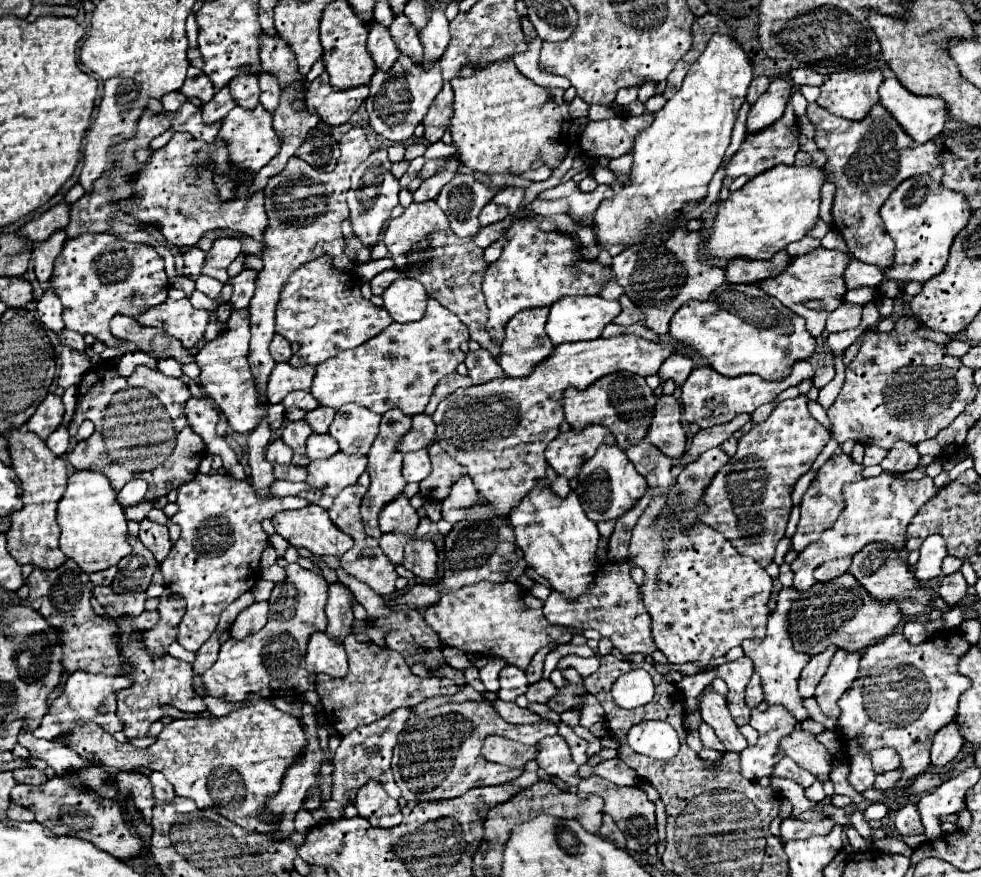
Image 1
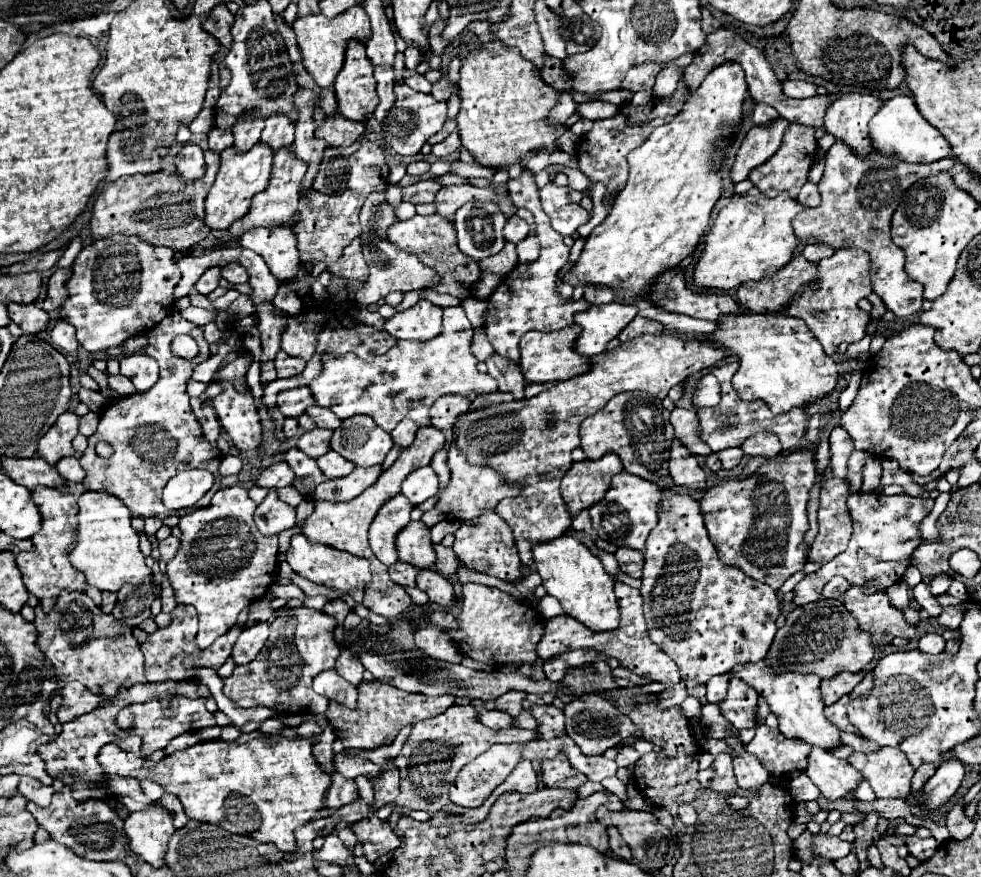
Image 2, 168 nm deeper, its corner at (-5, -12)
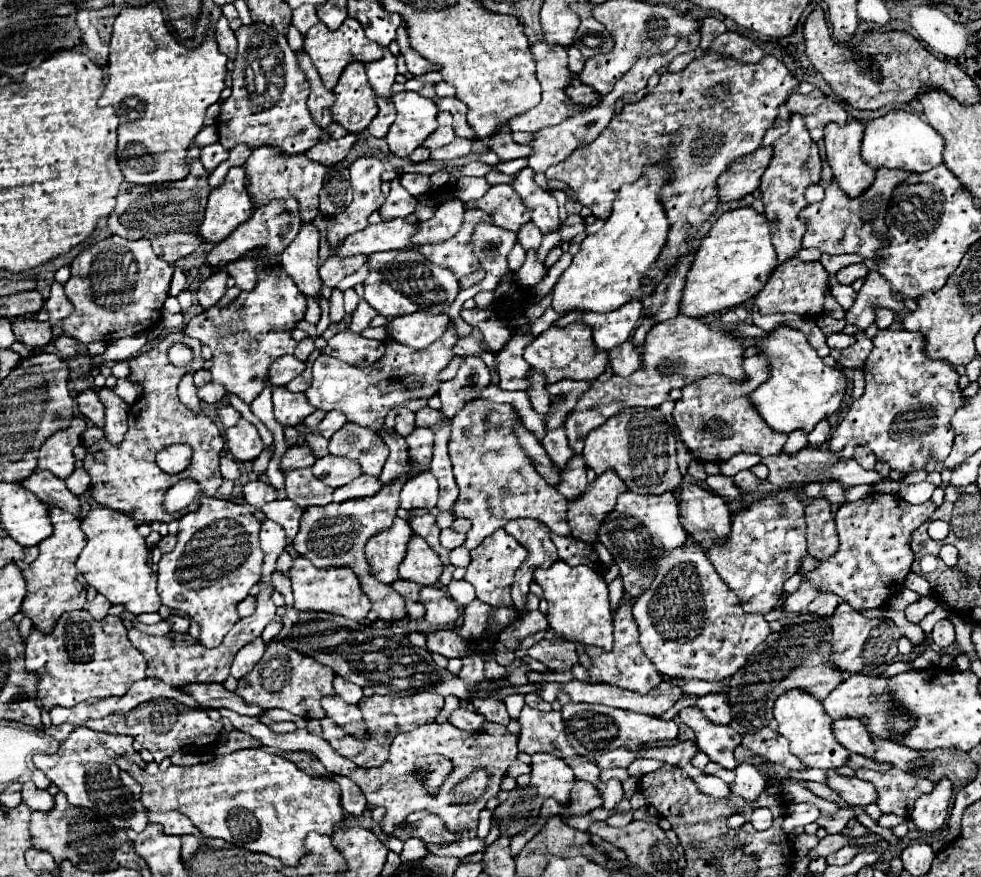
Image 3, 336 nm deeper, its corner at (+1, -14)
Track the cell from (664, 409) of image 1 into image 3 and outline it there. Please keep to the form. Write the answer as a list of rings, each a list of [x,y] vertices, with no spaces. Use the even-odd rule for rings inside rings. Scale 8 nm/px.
[[[696,482],[680,484],[680,522],[686,532],[704,548],[716,538],[726,538],[730,532],[730,508],[712,490],[700,488]]]

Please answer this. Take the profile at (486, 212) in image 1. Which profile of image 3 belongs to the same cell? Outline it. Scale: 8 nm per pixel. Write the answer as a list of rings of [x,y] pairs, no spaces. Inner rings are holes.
[[[526,222],[524,226],[520,226],[520,230],[516,232],[516,236],[518,236],[520,246],[524,246],[526,250],[528,250],[528,248],[540,248],[542,232],[536,230],[536,226],[534,226],[532,222]]]

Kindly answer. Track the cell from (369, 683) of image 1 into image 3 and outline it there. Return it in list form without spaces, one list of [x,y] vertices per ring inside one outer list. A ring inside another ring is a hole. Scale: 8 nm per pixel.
[[[416,692],[416,694],[406,694],[406,696],[402,696],[402,694],[388,694],[388,696],[372,694],[372,696],[364,696],[358,702],[358,706],[360,706],[364,722],[368,726],[368,738],[352,738],[348,734],[344,734],[340,730],[340,726],[336,726],[326,716],[320,720],[320,724],[322,724],[322,730],[324,730],[324,740],[328,740],[330,746],[338,754],[350,758],[358,766],[374,768],[374,766],[382,766],[388,760],[390,744],[392,744],[392,738],[396,734],[414,730],[420,724],[434,722],[436,716],[438,716],[438,712],[442,710],[442,704],[444,704],[444,698],[438,696],[438,694],[430,694],[430,692]]]

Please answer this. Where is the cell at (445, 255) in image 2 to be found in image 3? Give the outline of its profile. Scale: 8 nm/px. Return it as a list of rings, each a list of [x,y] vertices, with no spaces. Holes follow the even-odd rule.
[[[404,218],[370,224],[366,226],[366,230],[350,234],[344,240],[338,256],[354,256],[354,254],[370,256],[382,250],[412,250],[414,246],[408,246],[412,234],[416,234],[416,224],[410,224]]]

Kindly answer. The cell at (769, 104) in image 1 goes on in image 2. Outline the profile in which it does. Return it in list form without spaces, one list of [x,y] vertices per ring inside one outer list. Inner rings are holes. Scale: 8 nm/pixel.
[[[774,120],[770,128],[766,126],[754,126],[750,132],[744,136],[740,150],[736,154],[736,160],[730,170],[730,180],[732,184],[738,184],[750,176],[750,170],[756,166],[764,164],[782,144],[784,130],[788,128],[788,120]]]

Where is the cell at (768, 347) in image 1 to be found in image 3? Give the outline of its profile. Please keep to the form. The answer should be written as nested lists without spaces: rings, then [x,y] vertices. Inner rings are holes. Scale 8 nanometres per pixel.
[[[778,326],[768,332],[766,338],[756,338],[754,348],[758,348],[758,356],[764,356],[770,362],[770,376],[764,384],[748,394],[748,400],[752,406],[756,406],[772,430],[790,434],[792,430],[800,428],[808,434],[822,418],[840,408],[846,378],[836,366],[824,364],[802,332],[788,326]]]

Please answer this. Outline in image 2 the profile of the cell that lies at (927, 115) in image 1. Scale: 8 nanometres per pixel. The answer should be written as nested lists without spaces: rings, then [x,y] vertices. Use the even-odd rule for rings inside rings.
[[[894,96],[892,100],[884,102],[882,108],[876,112],[876,116],[868,124],[872,146],[882,156],[896,156],[902,162],[922,162],[930,164],[942,158],[952,158],[952,148],[948,140],[928,122],[924,116],[920,116],[914,100],[910,96]]]

